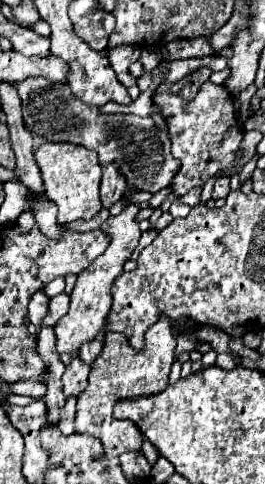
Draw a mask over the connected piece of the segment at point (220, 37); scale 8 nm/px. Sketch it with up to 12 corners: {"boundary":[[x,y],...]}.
{"boundary":[[229,27],[211,35],[213,55],[229,45]]}

